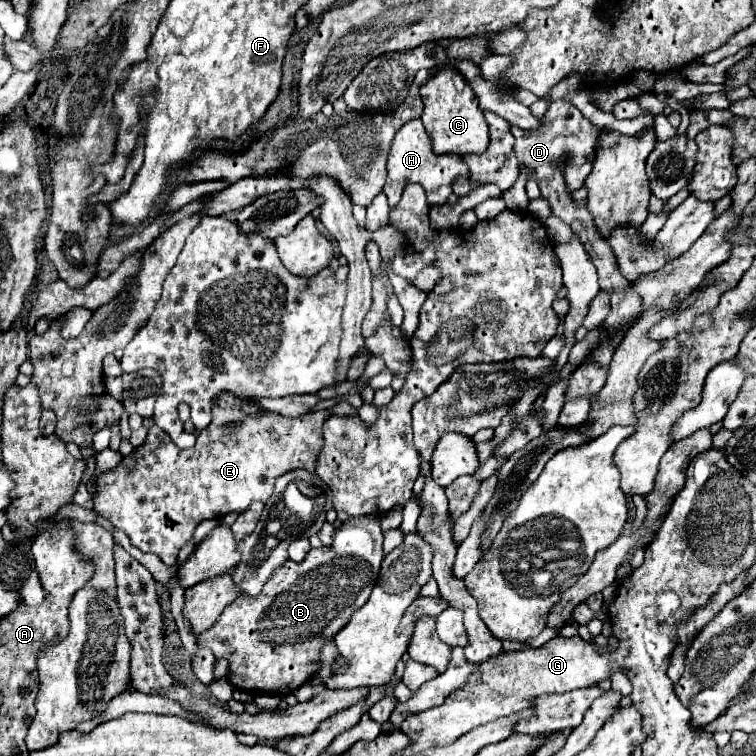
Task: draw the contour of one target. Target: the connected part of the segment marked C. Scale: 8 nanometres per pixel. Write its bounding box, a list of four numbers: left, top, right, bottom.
[421,68,489,154]

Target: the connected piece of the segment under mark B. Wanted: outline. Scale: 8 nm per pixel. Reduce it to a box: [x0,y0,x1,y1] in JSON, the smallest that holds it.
[197,516,383,694]

